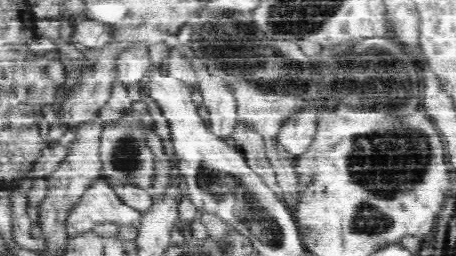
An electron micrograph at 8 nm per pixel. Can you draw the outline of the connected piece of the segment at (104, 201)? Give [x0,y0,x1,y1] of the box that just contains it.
[65,177,143,237]

